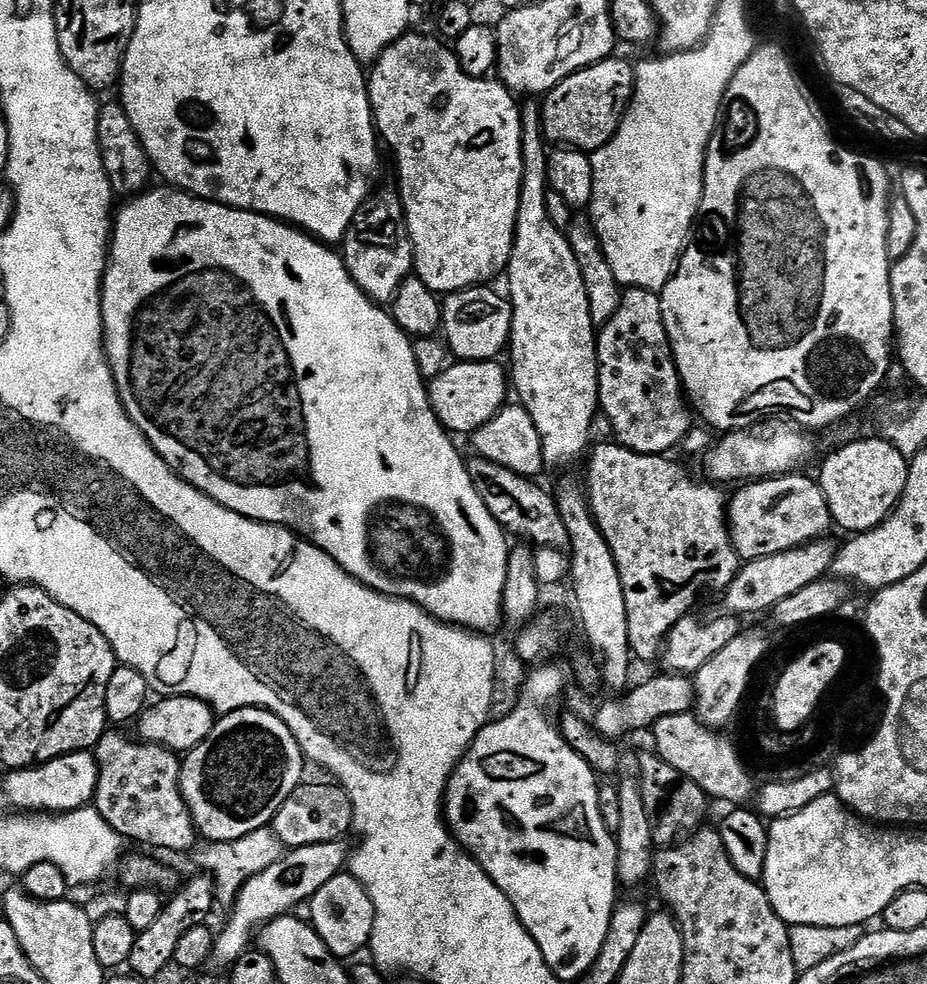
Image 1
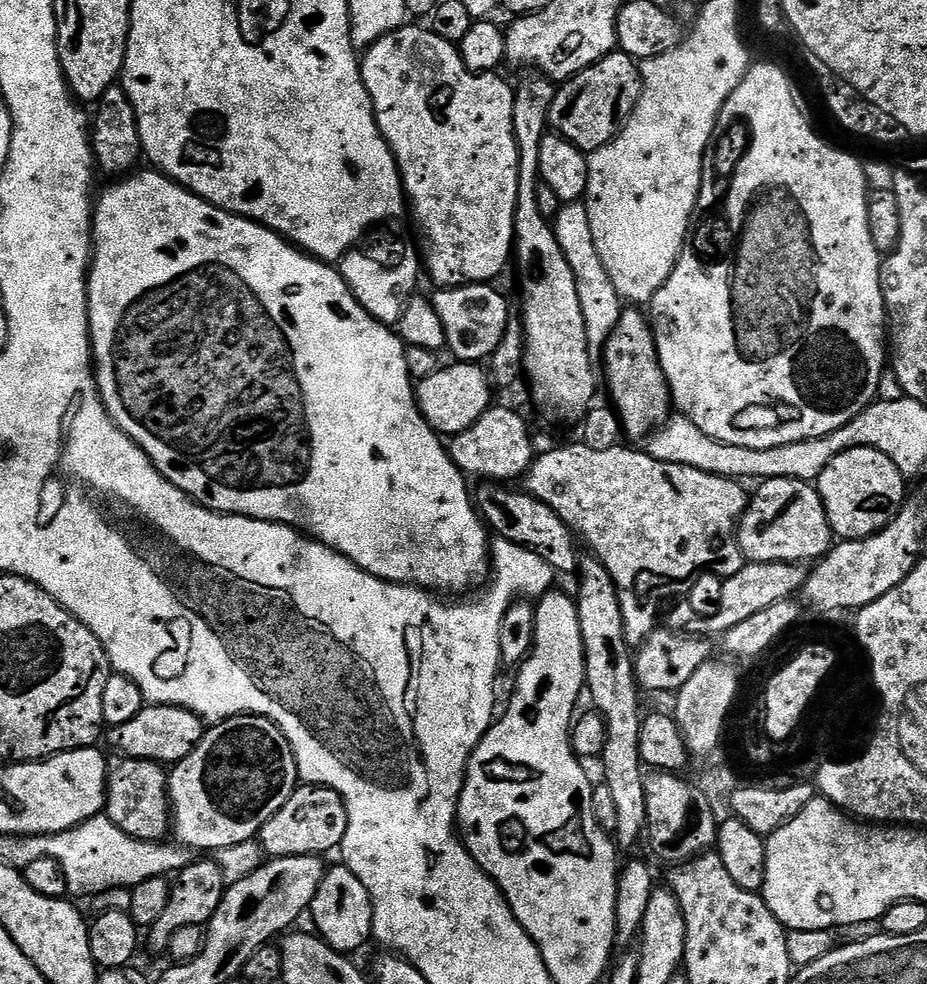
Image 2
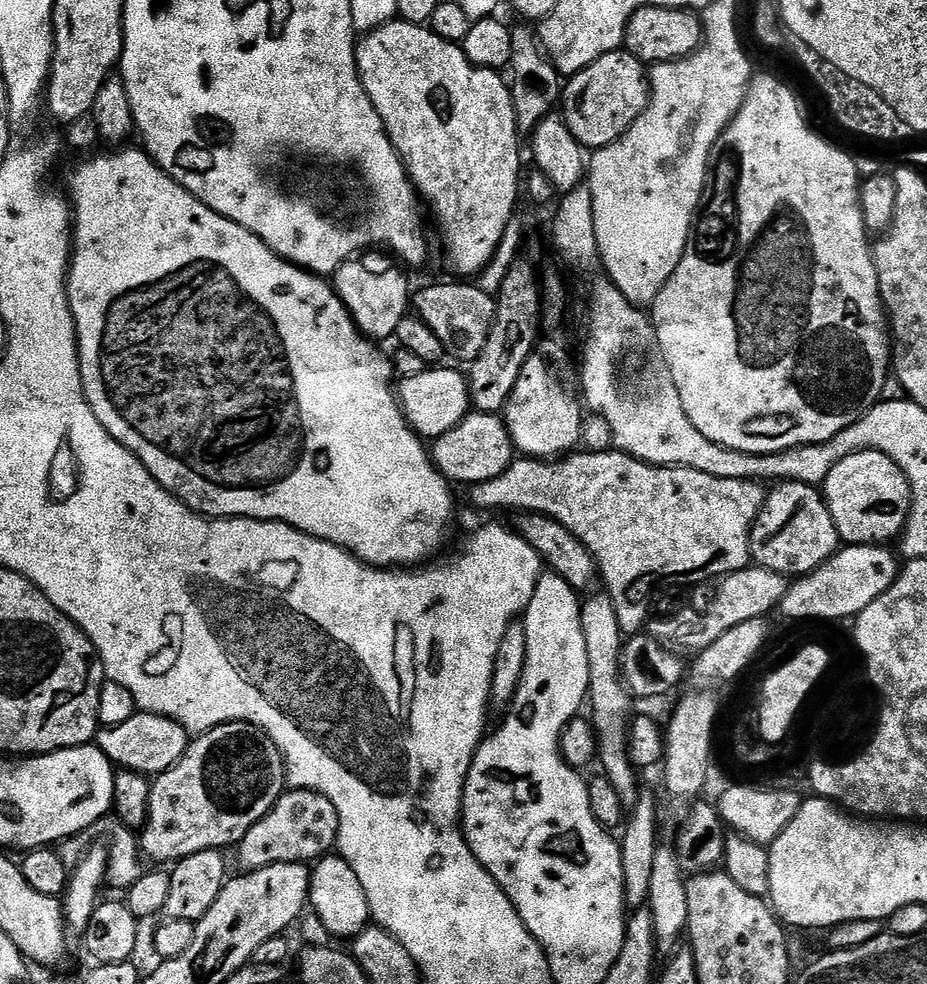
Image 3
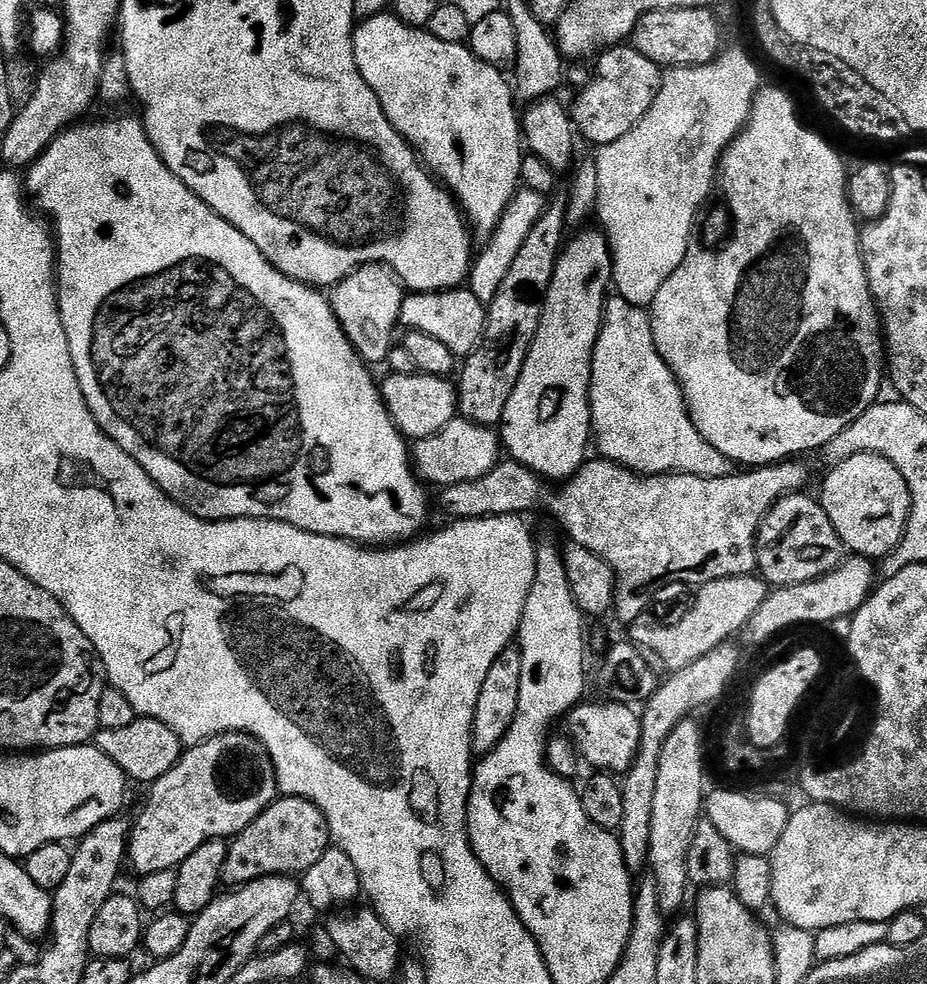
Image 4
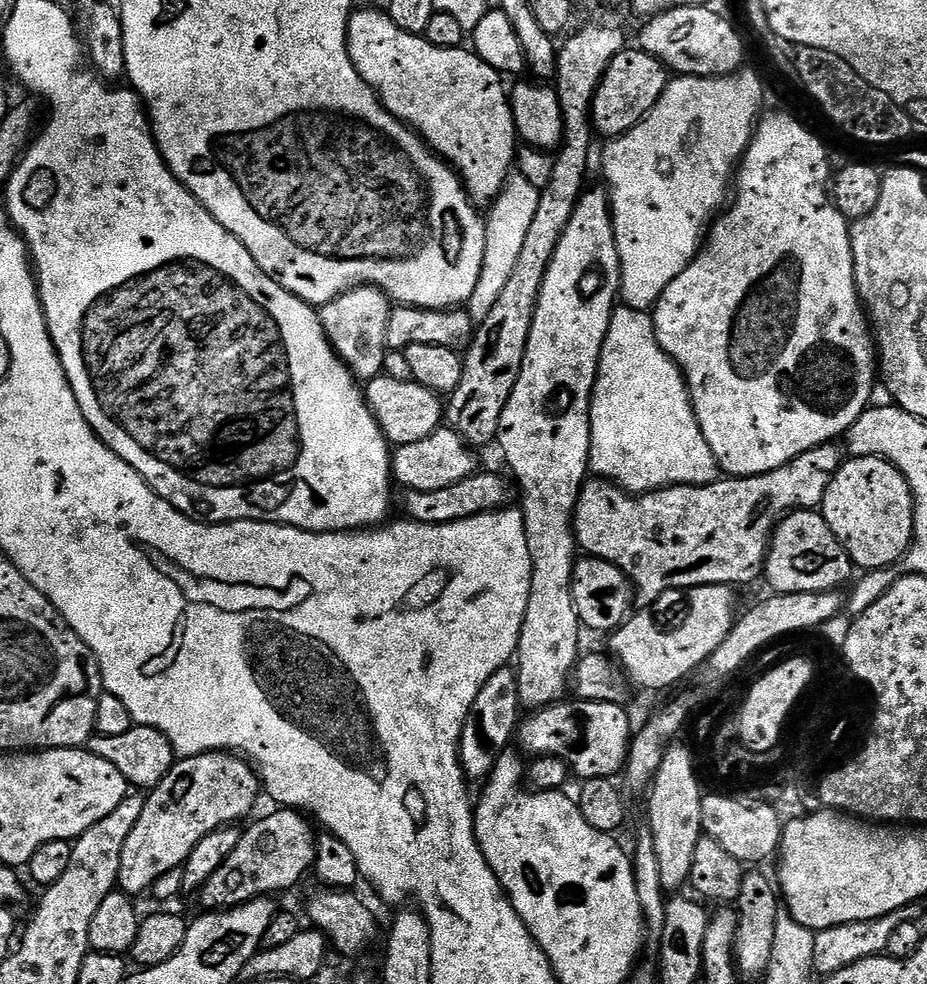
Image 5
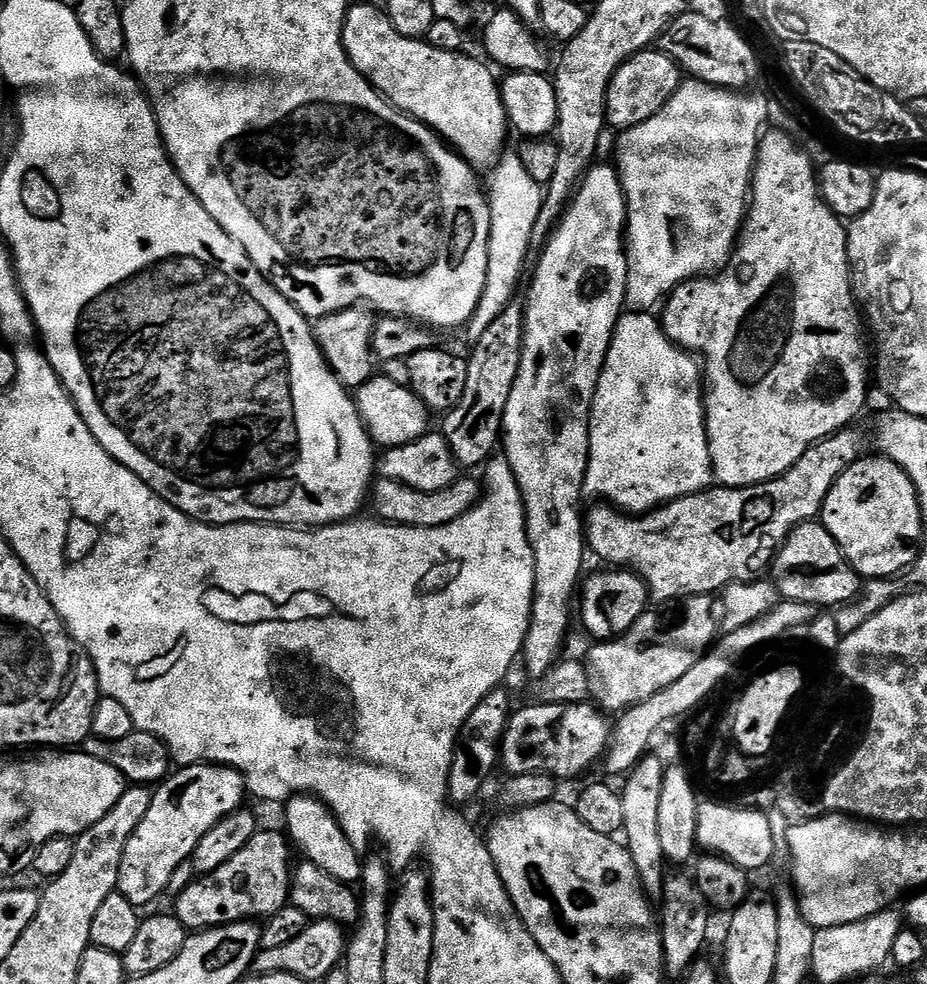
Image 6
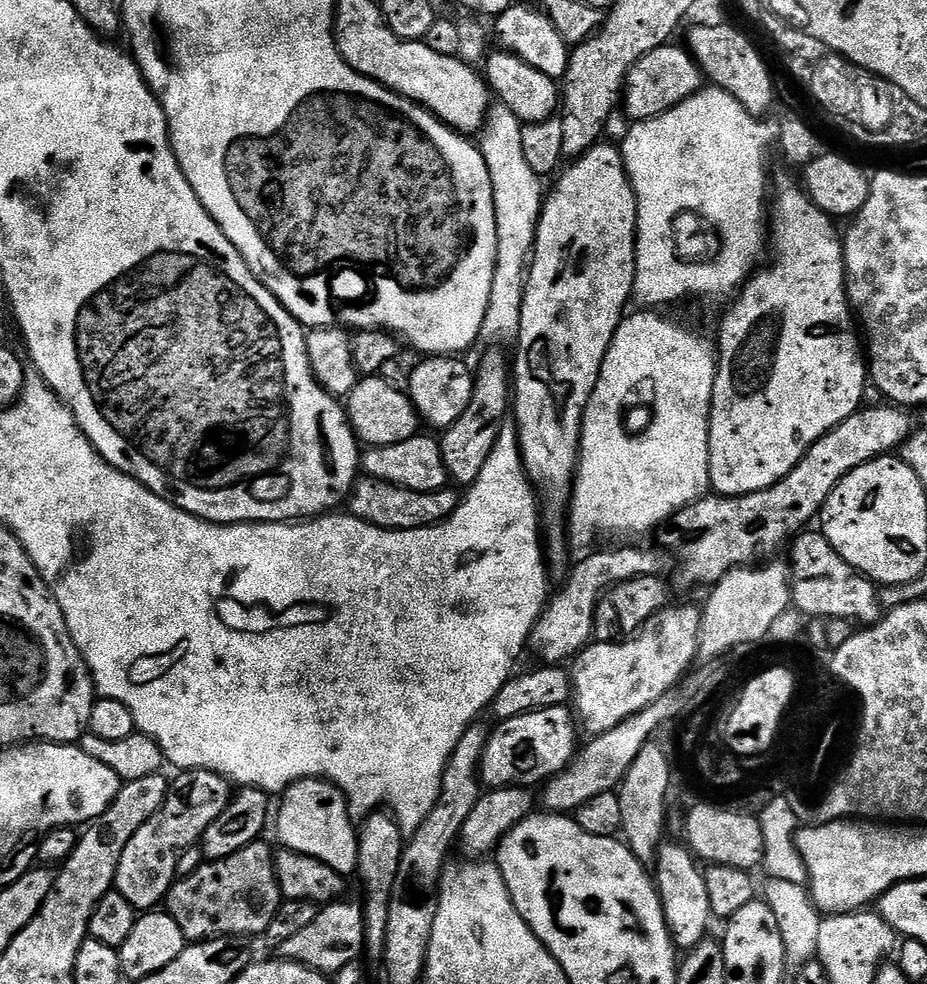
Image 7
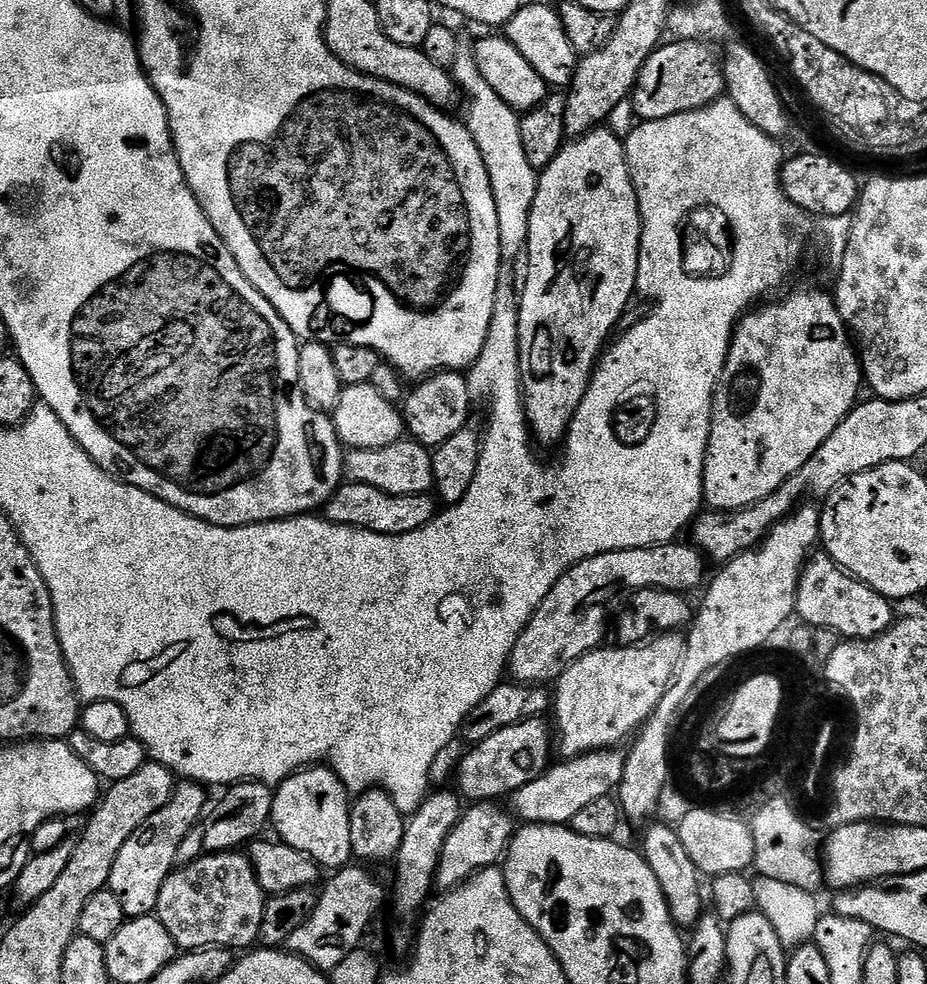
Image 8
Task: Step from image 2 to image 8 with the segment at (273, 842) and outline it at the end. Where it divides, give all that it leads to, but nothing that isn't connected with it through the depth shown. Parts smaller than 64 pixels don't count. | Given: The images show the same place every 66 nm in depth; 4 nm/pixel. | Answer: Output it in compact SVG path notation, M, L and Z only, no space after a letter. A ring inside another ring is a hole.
M214 852L169 874L162 882L154 915L170 930L177 949L185 953L202 948L246 950L259 941L267 897L245 853Z

